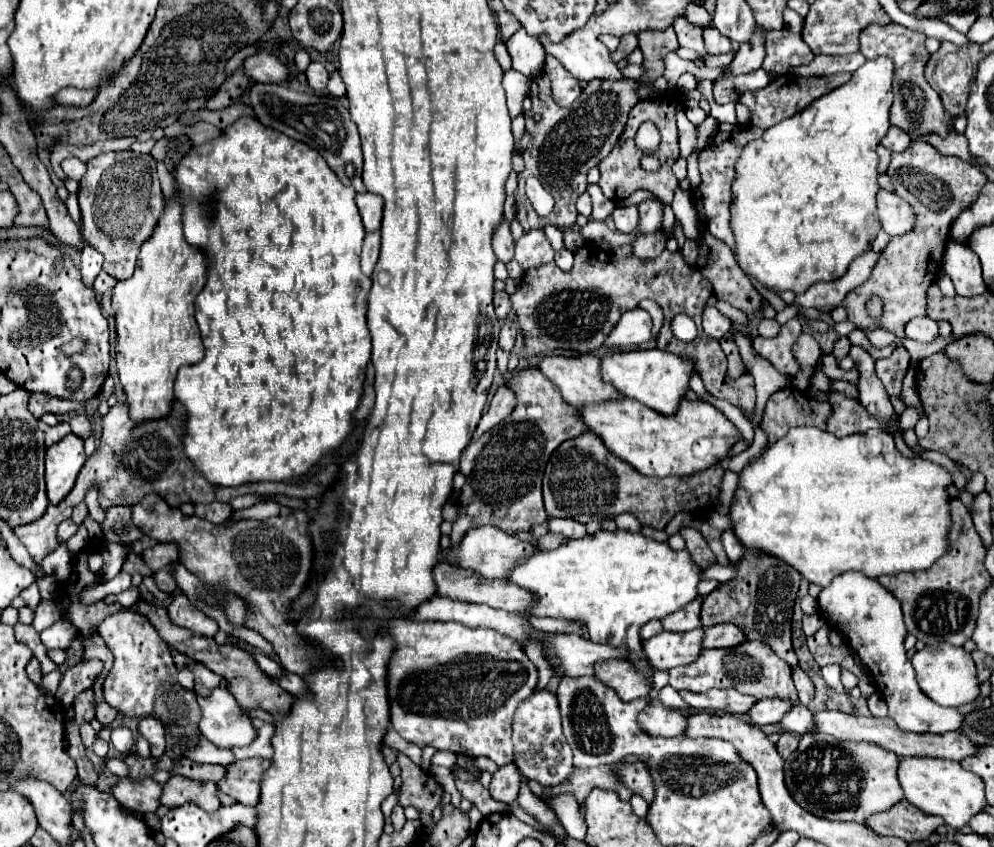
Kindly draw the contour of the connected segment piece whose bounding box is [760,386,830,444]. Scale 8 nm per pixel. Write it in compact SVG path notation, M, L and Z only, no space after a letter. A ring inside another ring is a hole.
M788 386L768 398L760 428L768 434L768 444L772 444L794 426L816 426L824 430L828 414L828 404L810 400L806 392Z

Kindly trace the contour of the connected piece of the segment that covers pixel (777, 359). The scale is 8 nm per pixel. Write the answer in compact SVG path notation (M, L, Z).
M792 318L790 322L786 322L782 326L782 330L776 338L756 336L752 342L754 342L756 352L762 354L766 360L770 360L780 374L794 378L798 372L802 372L802 366L798 364L798 360L792 354L792 344L798 340L800 334L802 334L800 320Z

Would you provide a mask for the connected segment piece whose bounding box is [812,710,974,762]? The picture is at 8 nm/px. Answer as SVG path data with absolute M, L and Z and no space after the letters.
M824 710L814 714L814 734L832 734L840 740L852 740L852 742L872 742L888 752L894 752L898 756L928 756L928 758L942 758L942 760L954 760L960 762L962 758L974 754L974 744L960 732L948 732L948 734L912 734L906 730L900 730L892 718L874 718L874 716L854 716L840 710Z

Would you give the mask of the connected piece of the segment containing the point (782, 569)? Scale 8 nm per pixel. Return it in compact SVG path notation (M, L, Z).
M746 552L742 560L734 564L736 578L722 584L714 592L704 598L702 604L702 626L714 626L722 622L732 622L748 634L748 640L766 642L782 660L786 660L792 668L798 666L796 652L792 650L792 612L794 600L800 586L800 574L788 564L774 560L766 554L750 554Z

